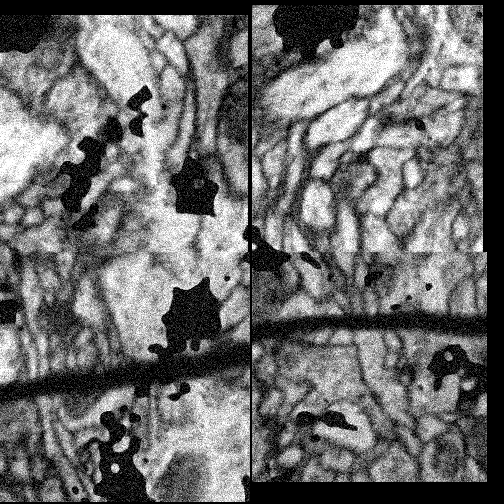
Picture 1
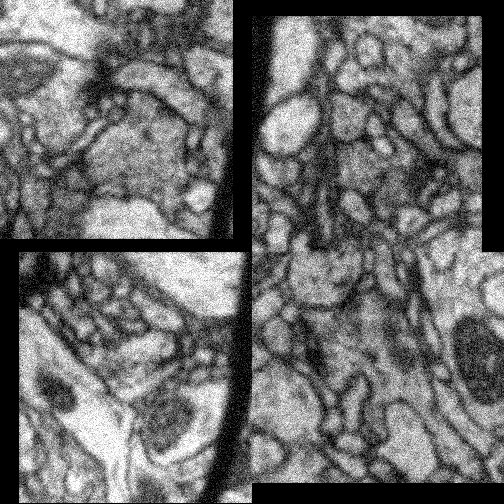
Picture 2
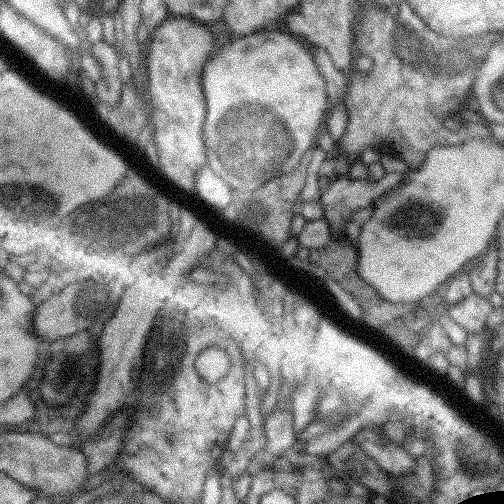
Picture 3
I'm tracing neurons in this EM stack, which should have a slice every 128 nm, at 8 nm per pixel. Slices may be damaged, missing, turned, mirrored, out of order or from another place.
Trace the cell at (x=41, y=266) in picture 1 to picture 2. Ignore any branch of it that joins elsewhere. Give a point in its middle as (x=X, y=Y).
(x=98, y=294)

